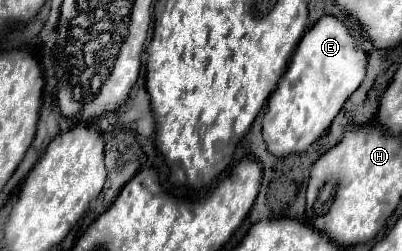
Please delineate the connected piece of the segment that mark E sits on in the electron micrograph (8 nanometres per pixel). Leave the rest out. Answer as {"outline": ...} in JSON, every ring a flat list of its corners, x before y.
{"outline":[[323,16,301,38,291,64,271,94,263,118,263,138,275,156,305,152,333,122,365,78,367,54,355,48,351,32,335,16]]}

